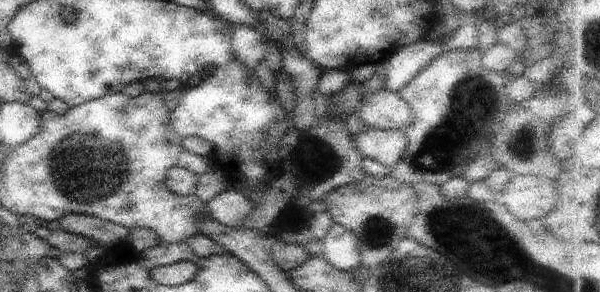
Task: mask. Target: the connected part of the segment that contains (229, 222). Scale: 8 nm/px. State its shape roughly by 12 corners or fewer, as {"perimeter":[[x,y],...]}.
{"perimeter":[[240,192],[219,193],[206,204],[222,225],[236,229],[255,207]]}

